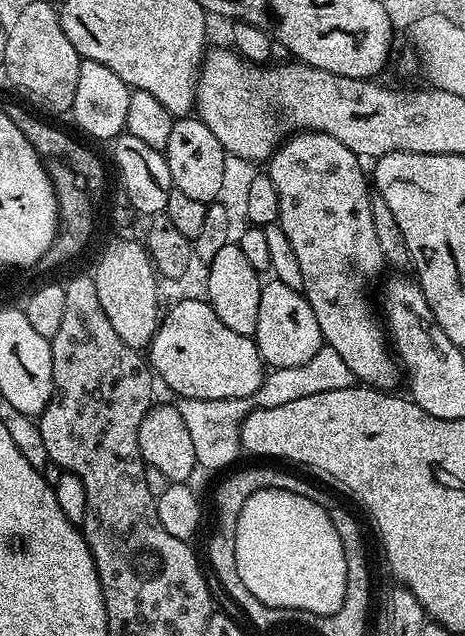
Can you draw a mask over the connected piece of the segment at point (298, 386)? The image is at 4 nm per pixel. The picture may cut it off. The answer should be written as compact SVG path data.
M324 346L317 350L317 354L313 354L313 358L309 358L309 362L301 362L301 366L285 366L268 371L263 377L263 384L245 399L180 397L175 405L188 427L196 465L200 469L221 470L241 456L240 428L252 409L285 406L285 402L297 402L297 398L309 398L309 394L325 394L325 390L345 390L355 383L355 375L349 370L349 366L345 366L345 361L337 354L337 350Z

